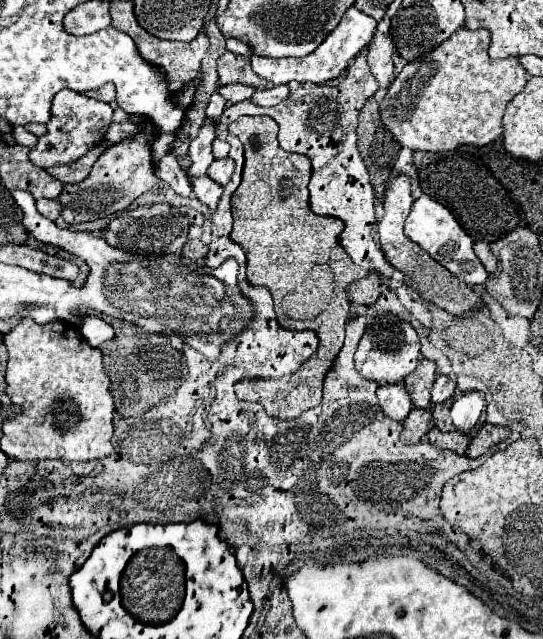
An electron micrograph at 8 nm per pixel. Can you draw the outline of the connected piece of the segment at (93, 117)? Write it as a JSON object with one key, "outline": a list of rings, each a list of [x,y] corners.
{"outline":[[[59,91],[53,99],[51,119],[47,123],[47,133],[37,139],[37,145],[29,151],[33,165],[47,169],[53,165],[71,165],[81,159],[89,149],[99,145],[113,121],[113,109],[107,103],[91,99],[75,91]]]}

